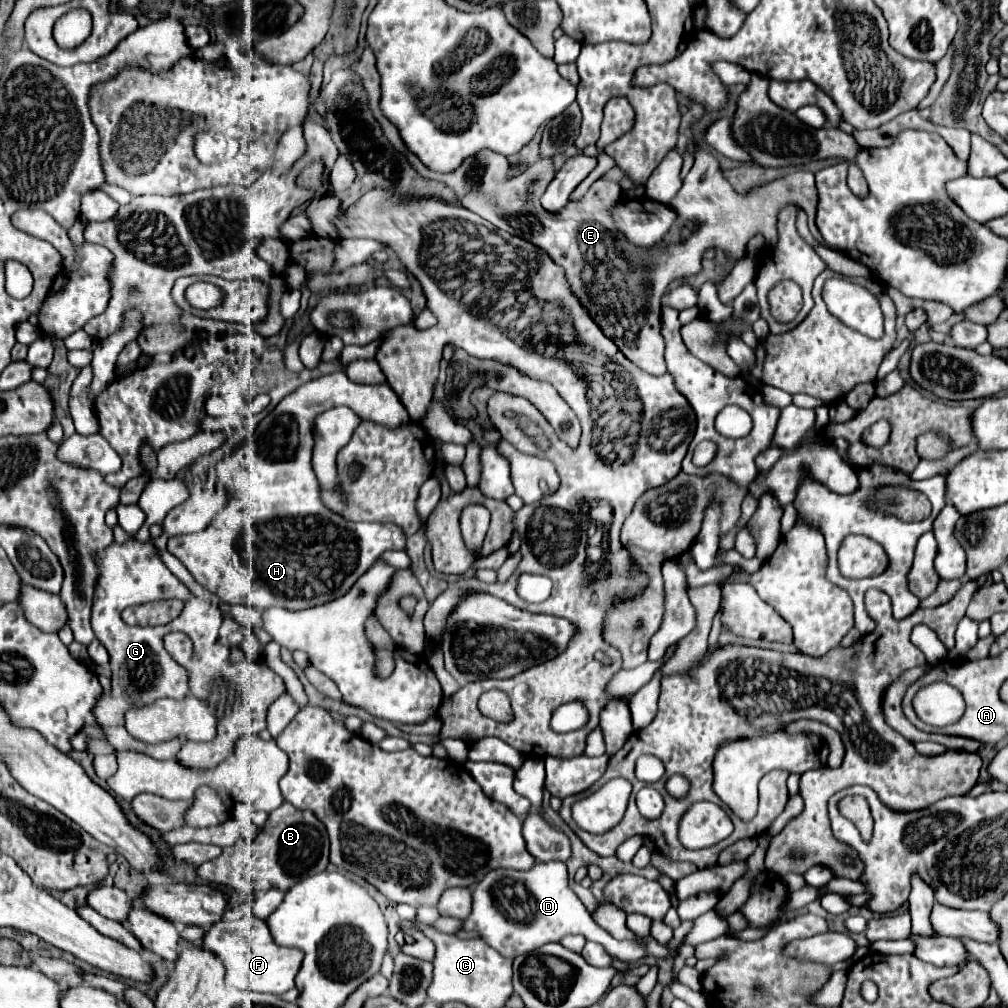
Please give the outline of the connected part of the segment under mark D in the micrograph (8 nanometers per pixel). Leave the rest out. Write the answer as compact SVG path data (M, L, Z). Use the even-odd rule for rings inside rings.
M540 862L534 870L490 870L478 888L472 892L472 912L464 920L464 932L478 932L480 938L498 950L504 958L514 960L518 954L530 952L548 942L560 942L568 934L582 934L586 940L598 942L618 960L636 962L646 956L646 950L630 940L614 940L602 930L586 906L568 886L568 872L564 862Z

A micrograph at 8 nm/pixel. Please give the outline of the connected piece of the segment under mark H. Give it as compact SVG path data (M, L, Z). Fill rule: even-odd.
M332 372L314 378L288 394L254 430L252 438L242 442L232 454L220 460L206 472L204 484L212 484L216 490L228 492L226 506L214 516L206 530L192 536L174 536L168 540L168 552L174 554L196 578L198 584L214 592L222 602L248 604L264 610L280 606L286 610L304 610L326 604L346 594L352 584L378 560L386 550L402 550L406 544L404 532L394 524L368 524L368 522L346 522L320 502L320 484L314 476L312 458L312 430L314 418L324 410L348 404L362 420L378 422L380 426L392 428L408 422L408 412L400 402L398 394L388 386L364 386L348 380L344 372Z

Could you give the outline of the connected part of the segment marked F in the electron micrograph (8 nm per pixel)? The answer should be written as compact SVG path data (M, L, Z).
M244 916L234 922L216 922L214 926L206 930L202 948L210 950L212 954L218 954L218 958L226 966L228 986L234 986L240 990L264 992L264 994L284 994L290 988L294 988L294 978L302 962L300 950L278 946L272 940L272 934L266 922L254 916Z

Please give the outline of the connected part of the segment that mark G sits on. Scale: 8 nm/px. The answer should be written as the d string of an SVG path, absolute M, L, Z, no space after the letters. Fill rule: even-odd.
M130 538L122 546L112 544L98 558L100 578L96 584L94 606L92 606L92 630L110 654L112 678L110 678L110 690L102 692L98 702L94 704L94 724L104 732L112 748L118 748L118 750L126 748L130 752L144 752L152 758L162 758L162 756L176 756L178 750L182 748L182 738L172 738L170 742L164 742L164 744L146 746L144 742L130 738L128 730L124 728L124 714L126 710L130 710L130 706L150 706L150 702L156 702L160 698L182 700L184 696L190 696L190 672L184 666L180 666L164 648L164 636L170 632L184 632L192 640L198 640L198 634L208 632L206 620L208 620L210 604L190 596L186 600L182 614L166 626L136 628L136 626L124 624L124 620L120 618L122 610L136 604L136 592L146 592L146 598L150 600L150 584L162 584L162 592L190 592L158 560L154 550L156 550L154 544L150 542L140 544L134 538ZM102 632L104 632L104 640L102 640ZM138 678L172 678L172 680L162 680L162 686L146 686L146 682L138 682Z

